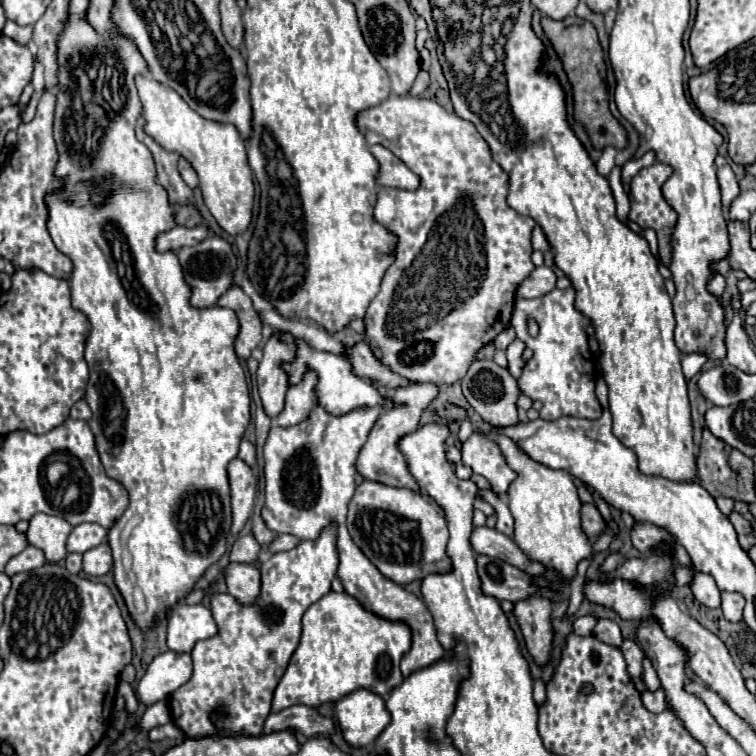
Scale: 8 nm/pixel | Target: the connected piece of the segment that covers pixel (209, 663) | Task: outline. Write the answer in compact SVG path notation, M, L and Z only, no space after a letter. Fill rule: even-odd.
M332 520L316 540L304 540L294 550L272 554L268 560L262 562L262 592L254 606L242 606L236 602L230 594L212 594L210 598L210 610L218 625L218 634L200 640L192 650L194 660L194 674L192 680L188 680L182 688L178 688L172 694L170 708L174 722L186 736L206 736L206 734L232 734L232 732L244 732L244 734L260 734L266 716L272 708L272 696L278 680L282 678L288 660L292 652L298 646L300 640L300 620L302 614L318 602L322 596L330 592L330 582L336 576L338 568L338 552L336 552L336 522ZM220 708L226 714L226 720L218 726L210 722L210 710Z

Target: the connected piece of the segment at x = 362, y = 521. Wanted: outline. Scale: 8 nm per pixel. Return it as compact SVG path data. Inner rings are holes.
M364 480L348 504L346 526L354 544L396 584L420 580L430 572L450 570L450 560L446 556L446 520L430 500L410 488L388 488L388 484Z

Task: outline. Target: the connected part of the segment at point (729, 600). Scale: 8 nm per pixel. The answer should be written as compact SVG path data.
M722 592L722 612L730 622L742 620L744 598L738 592Z

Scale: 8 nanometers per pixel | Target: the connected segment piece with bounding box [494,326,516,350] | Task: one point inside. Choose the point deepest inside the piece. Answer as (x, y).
(508, 335)

